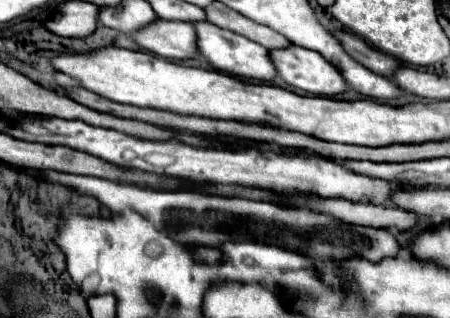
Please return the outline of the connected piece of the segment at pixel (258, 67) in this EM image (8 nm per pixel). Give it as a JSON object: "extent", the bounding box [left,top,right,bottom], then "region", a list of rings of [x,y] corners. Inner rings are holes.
{"extent":[192,22,276,80],"region":[[[192,22],[196,28],[196,48],[202,58],[206,58],[212,68],[220,72],[228,72],[232,76],[246,76],[246,78],[256,78],[256,80],[272,80],[276,78],[276,70],[268,58],[268,50],[262,48],[260,44],[234,34],[230,30],[218,28],[210,22]]]}

